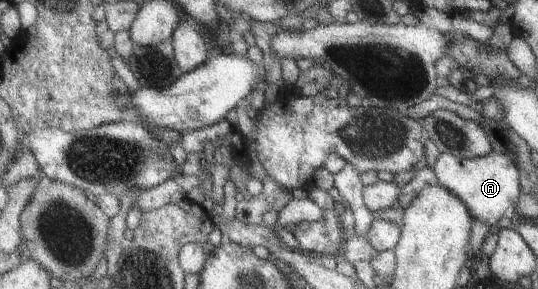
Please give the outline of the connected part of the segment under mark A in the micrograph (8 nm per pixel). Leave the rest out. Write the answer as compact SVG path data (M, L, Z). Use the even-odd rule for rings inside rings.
M492 150L485 156L466 160L442 153L434 163L433 170L438 176L438 184L466 206L472 220L478 220L492 229L502 215L509 214L513 209L521 192L516 164L510 157L497 151Z

